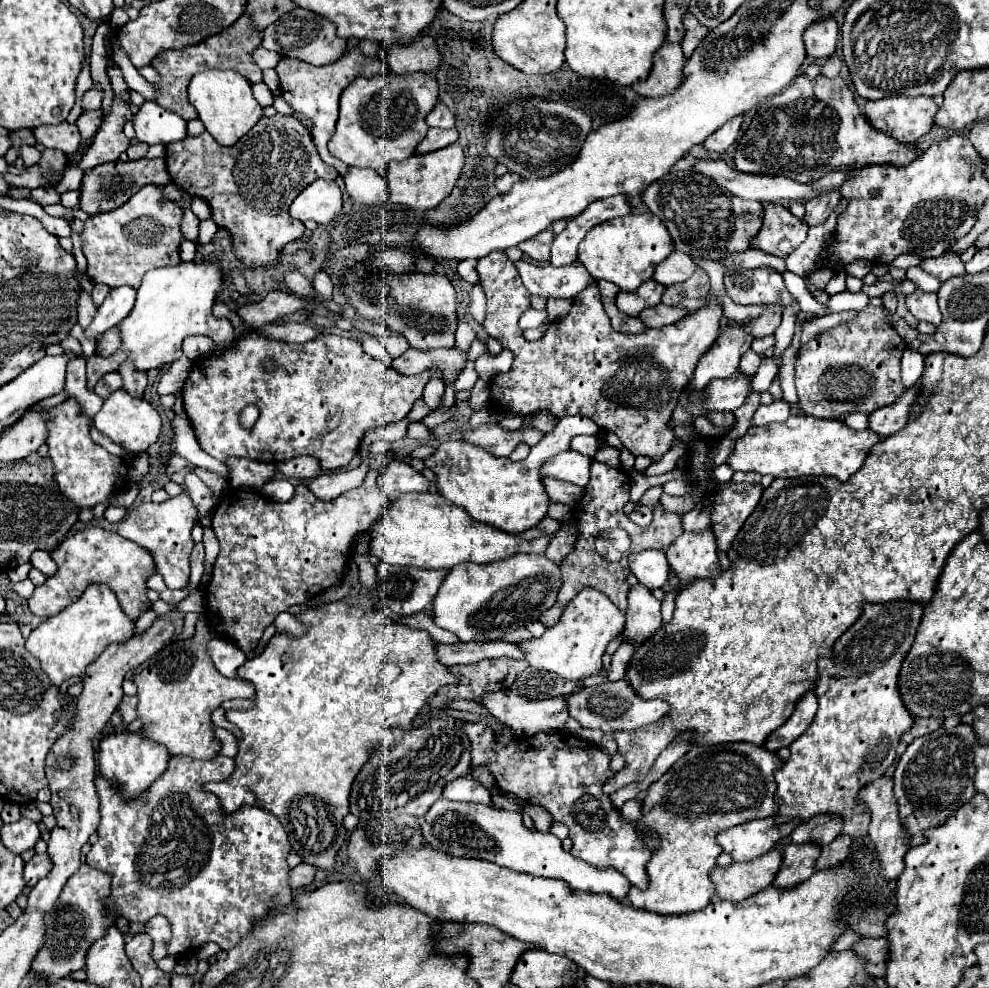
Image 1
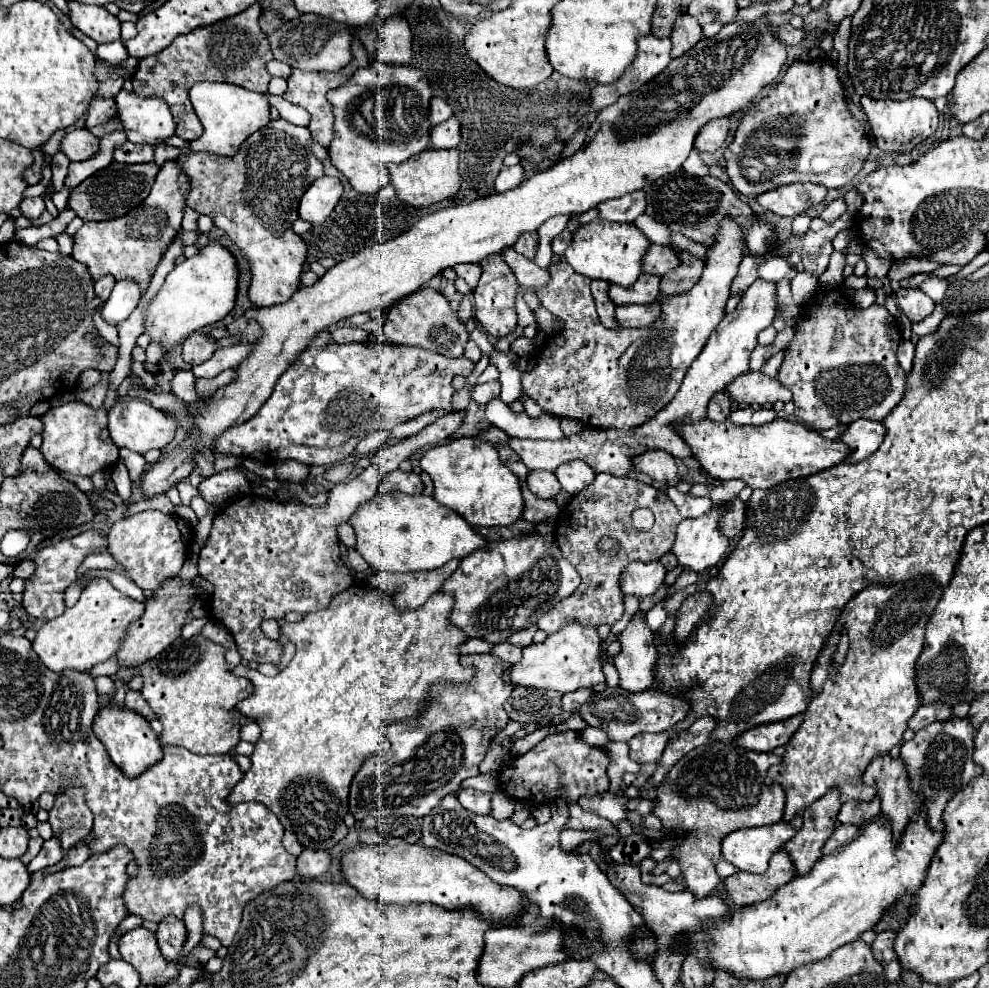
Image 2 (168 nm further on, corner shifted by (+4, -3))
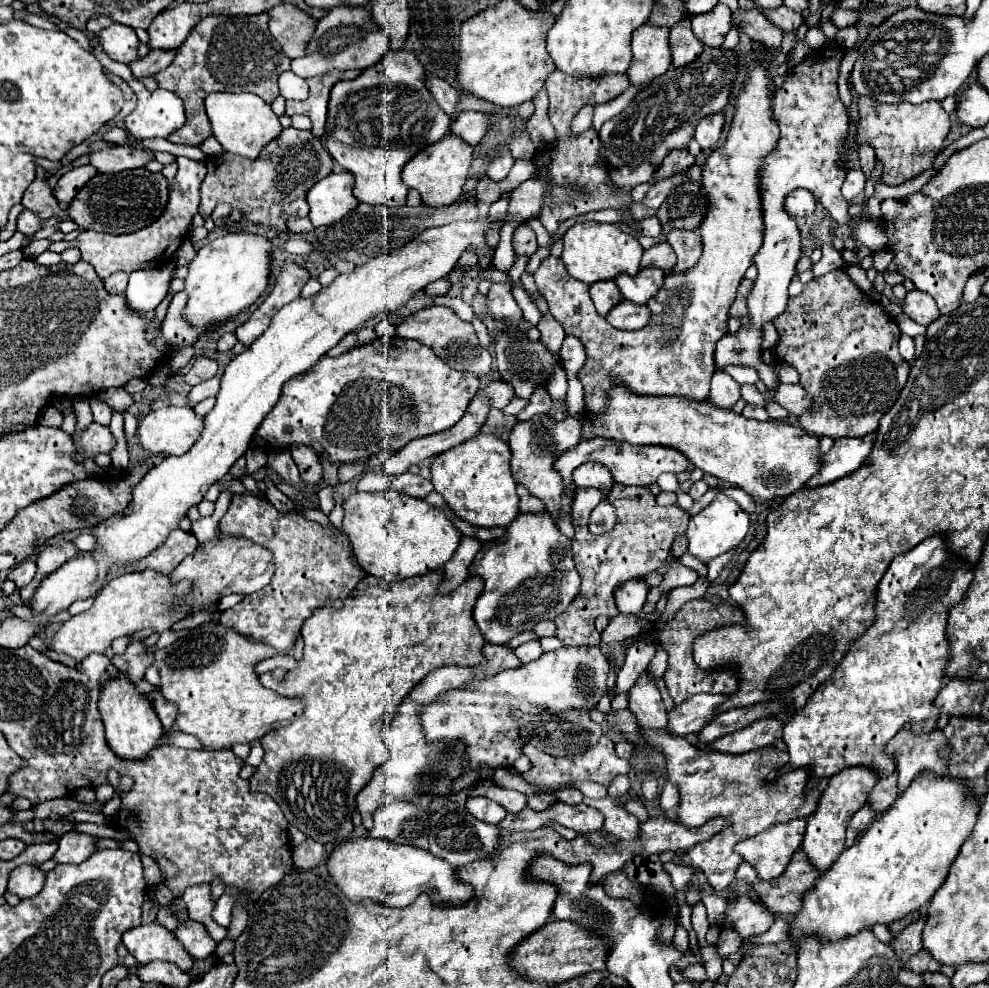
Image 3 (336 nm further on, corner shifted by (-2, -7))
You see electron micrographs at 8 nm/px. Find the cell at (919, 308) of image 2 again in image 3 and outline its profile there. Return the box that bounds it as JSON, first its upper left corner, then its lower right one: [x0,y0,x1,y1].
[903,289,941,327]

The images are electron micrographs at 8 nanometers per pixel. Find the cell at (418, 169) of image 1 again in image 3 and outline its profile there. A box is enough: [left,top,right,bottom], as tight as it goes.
[403,133,473,207]

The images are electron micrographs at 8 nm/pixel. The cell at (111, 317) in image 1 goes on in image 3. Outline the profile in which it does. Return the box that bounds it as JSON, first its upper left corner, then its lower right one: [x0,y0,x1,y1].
[125,269,173,313]

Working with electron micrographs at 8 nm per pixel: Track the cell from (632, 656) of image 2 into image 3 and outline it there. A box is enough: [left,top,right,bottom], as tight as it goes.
[629,671,819,893]

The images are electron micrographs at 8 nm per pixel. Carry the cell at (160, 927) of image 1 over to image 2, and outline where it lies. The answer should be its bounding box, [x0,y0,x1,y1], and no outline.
[157,917,187,961]

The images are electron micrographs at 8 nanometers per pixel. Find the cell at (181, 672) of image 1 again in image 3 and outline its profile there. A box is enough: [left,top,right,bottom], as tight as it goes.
[153,623,303,751]

